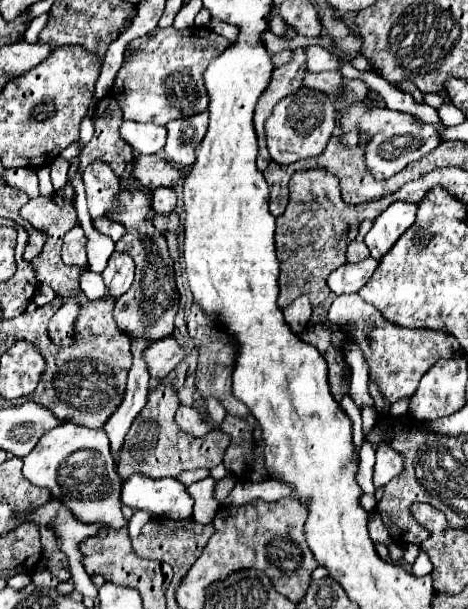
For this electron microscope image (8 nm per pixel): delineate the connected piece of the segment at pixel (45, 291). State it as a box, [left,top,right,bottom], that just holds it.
[33,284,56,307]

